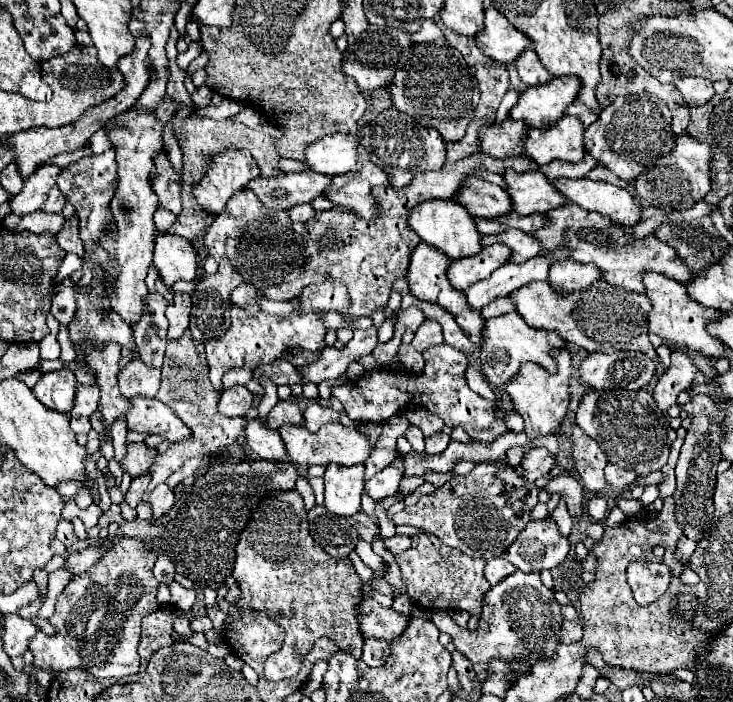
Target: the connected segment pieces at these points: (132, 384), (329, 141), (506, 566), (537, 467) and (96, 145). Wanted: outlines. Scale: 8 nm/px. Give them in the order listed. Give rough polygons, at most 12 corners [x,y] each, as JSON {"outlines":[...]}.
{"outlines":[[[131,360],[119,372],[119,390],[127,398],[153,398],[161,370]],[[323,136],[305,150],[305,164],[327,176],[355,172],[361,138]],[[493,558],[485,566],[489,584],[501,582],[515,568],[505,558]],[[533,448],[521,462],[525,480],[549,474],[557,458]],[[105,128],[91,136],[93,154],[101,154],[111,148]]]}

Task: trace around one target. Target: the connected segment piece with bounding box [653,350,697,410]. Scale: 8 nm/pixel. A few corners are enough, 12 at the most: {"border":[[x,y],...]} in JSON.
{"border":[[683,352],[657,380],[653,396],[661,410],[677,404],[697,368]]}

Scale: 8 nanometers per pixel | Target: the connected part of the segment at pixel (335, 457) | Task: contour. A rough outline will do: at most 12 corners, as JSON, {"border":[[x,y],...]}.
{"border":[[283,424],[289,460],[301,466],[363,464],[365,434],[343,424],[317,432]]}

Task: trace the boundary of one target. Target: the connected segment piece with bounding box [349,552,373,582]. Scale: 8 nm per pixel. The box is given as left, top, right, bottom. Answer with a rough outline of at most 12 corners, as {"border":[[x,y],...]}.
{"border":[[357,552],[349,554],[357,574],[363,582],[369,582],[373,572],[363,560]]}

